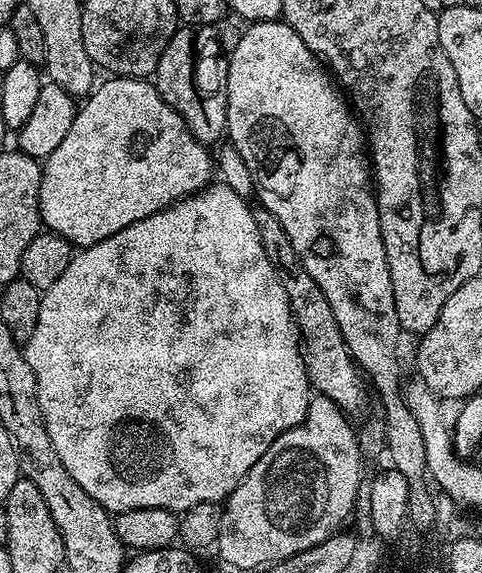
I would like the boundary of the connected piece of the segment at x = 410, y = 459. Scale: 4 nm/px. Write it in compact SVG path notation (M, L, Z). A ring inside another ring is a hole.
M282 19L256 20L248 23L244 28L247 29L244 30L243 37L236 42L235 49L229 52L226 135L229 137L229 142L237 150L237 154L241 154L245 166L249 166L249 174L253 174L258 203L262 207L268 208L273 214L273 218L277 218L277 222L281 222L285 234L289 234L289 242L293 246L293 250L297 250L305 270L309 270L313 282L317 282L317 286L321 286L321 294L325 294L325 298L329 298L329 306L333 309L333 318L337 318L337 326L341 326L341 334L345 338L351 357L359 365L359 371L369 377L374 391L375 388L379 391L379 398L383 406L381 418L385 423L385 452L392 462L390 464L392 469L406 478L406 484L409 488L413 487L414 491L416 488L421 495L425 496L428 494L429 488L431 489L430 483L426 478L425 445L423 443L421 426L417 423L415 414L409 410L405 402L404 393L401 391L401 381L399 382L399 375L403 372L402 366L399 365L399 336L401 337L401 329L397 318L397 306L393 302L393 282L389 278L389 262L385 258L385 246L381 238L379 207L375 201L375 193L373 191L373 172L369 167L369 148L365 143L364 129L361 127L348 97L337 87L336 81L333 79L332 73L325 67L324 61L311 52L309 46L305 46L305 42L301 42L301 34L297 34L297 30L290 28Z

